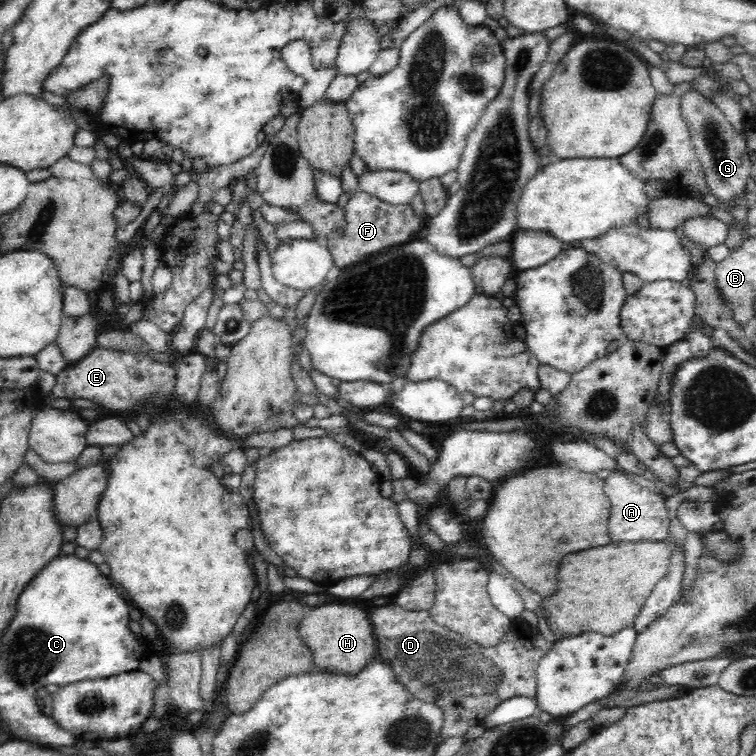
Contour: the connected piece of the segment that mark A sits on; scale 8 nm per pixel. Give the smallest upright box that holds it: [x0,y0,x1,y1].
[603,469,669,542]

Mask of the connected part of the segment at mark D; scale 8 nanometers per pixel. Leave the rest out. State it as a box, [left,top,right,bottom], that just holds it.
[369,604,554,739]

